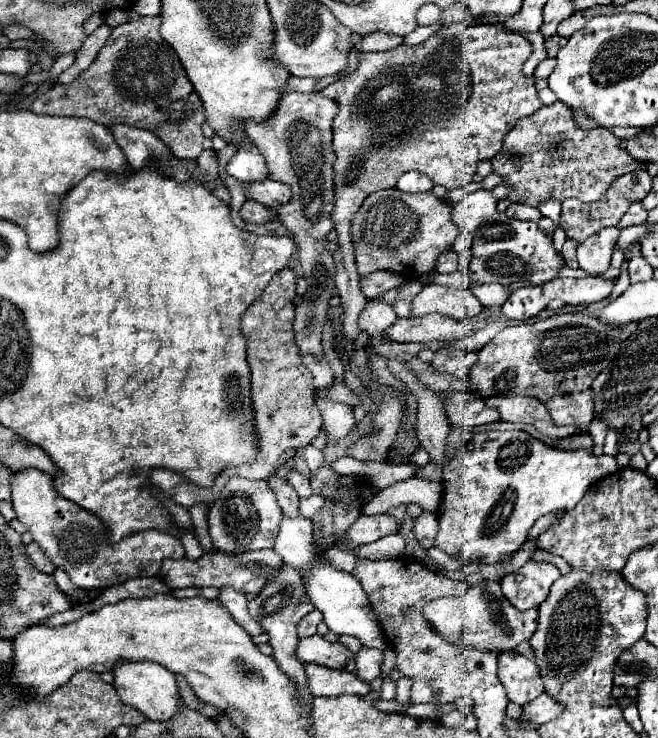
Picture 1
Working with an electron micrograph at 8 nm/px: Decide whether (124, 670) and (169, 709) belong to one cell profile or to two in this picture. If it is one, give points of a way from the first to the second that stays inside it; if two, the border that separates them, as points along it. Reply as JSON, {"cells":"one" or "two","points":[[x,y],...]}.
{"cells":"one","points":[[152,685]]}

